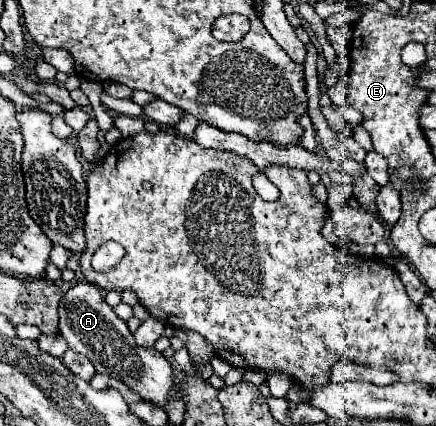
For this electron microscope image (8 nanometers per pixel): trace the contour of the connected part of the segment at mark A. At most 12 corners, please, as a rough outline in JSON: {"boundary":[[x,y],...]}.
{"boundary":[[75,283],[59,333],[143,401],[165,407],[173,367],[141,349],[101,289]]}

